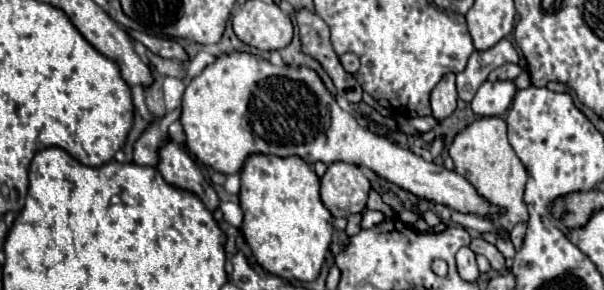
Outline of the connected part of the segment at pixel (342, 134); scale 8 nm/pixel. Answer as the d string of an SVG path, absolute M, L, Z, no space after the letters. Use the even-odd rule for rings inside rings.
M232 52L220 56L214 64L204 68L198 78L188 82L182 96L180 124L190 152L222 174L236 174L252 152L300 156L308 164L316 162L316 158L326 164L340 160L366 166L418 198L444 204L464 214L476 214L480 218L504 214L504 208L482 198L458 172L446 170L442 164L426 162L414 152L384 140L384 136L376 136L332 102L334 96L310 68L280 68L266 60L258 62L246 52ZM256 64L266 64L266 70Z

